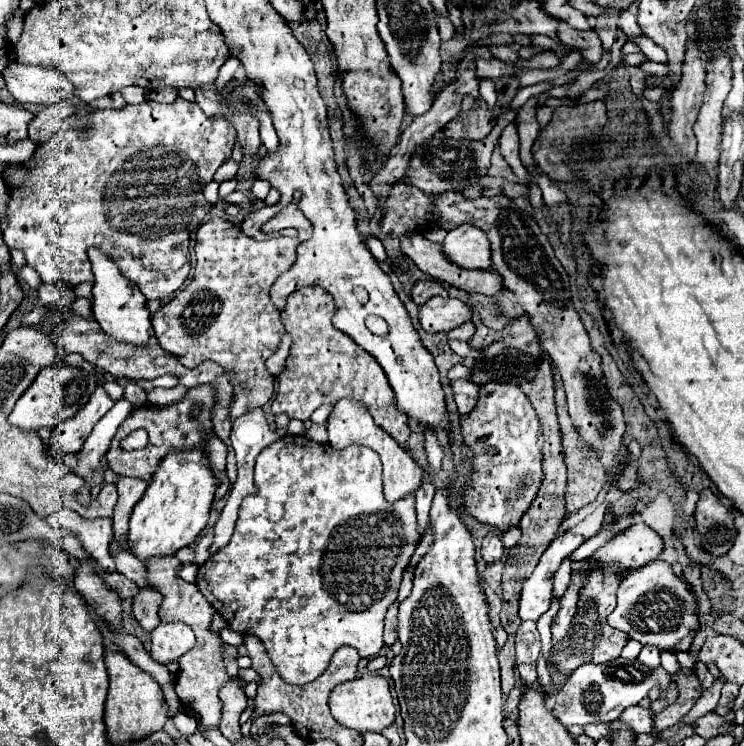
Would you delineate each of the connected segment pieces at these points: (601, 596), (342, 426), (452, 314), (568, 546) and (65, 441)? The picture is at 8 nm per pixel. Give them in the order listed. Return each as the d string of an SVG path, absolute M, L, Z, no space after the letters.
M611 566L611 572L591 572L591 580L587 580L587 588L583 588L581 598L579 598L579 608L575 614L575 620L571 622L569 634L563 636L563 640L551 648L549 662L561 672L561 674L571 674L575 668L583 664L605 664L615 658L619 658L623 646L627 644L627 636L607 624L609 612L615 608L615 592L619 586L619 580L625 576L621 568Z
M351 398L339 400L335 404L335 410L329 416L327 430L329 430L329 444L337 450L347 448L351 444L363 444L363 446L369 446L371 450L375 450L379 454L381 464L383 464L383 490L385 490L387 500L395 502L395 500L403 498L405 494L409 494L421 486L421 468L417 466L413 456L407 450L403 450L381 426L377 426L373 422L373 418L367 412L367 406L363 406L363 402L351 400Z
M433 296L419 306L419 322L425 332L449 332L467 320L471 320L471 308L459 298Z
M571 532L557 536L549 544L549 548L543 552L537 568L529 576L529 580L523 582L523 590L521 590L521 598L519 598L521 620L537 622L549 610L551 594L553 594L553 576L559 570L563 558L567 558L581 544L583 544L583 536L573 536Z
M97 386L93 396L89 398L89 402L75 416L63 420L53 430L53 438L51 438L51 446L49 446L49 456L53 460L57 460L57 462L63 462L63 458L67 454L79 452L83 442L91 434L93 426L97 424L97 420L101 420L109 412L109 408L113 404L115 402L107 396L105 388Z

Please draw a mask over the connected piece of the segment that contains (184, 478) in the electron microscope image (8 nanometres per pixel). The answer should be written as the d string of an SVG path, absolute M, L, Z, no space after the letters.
M203 450L169 452L159 464L145 496L135 506L129 520L127 550L147 562L155 556L169 556L191 546L207 526L209 510L215 498L217 478L209 466L209 456Z

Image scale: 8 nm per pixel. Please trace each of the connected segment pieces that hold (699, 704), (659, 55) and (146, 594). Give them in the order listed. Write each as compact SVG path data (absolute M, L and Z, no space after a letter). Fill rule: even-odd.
M715 680L707 690L703 690L701 698L695 702L691 712L683 718L683 722L695 722L699 716L707 714L707 710L715 710L715 706L719 702L719 696L721 696L721 688L723 688L723 684Z
M641 36L641 38L631 38L633 42L637 42L639 44L639 48L643 50L643 54L651 60L651 62L667 62L667 52L663 50L663 48L659 48L659 46L655 46L655 42L651 40L651 38L647 38L647 36Z
M143 588L139 590L139 596L133 600L133 614L141 628L145 630L155 630L159 626L159 606L163 602L163 596L157 590Z

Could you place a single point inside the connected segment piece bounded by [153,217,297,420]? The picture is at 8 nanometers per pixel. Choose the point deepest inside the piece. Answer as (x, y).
(225, 314)

